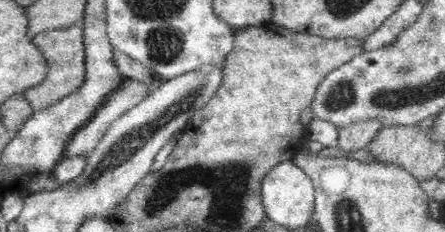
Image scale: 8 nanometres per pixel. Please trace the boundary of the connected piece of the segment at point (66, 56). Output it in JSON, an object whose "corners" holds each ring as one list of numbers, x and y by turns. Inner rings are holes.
{"corners":[[81,21,69,28,61,30,47,30,32,37,33,44,46,58,47,76,41,84,28,88,24,91,25,98,29,101,33,110,43,110,59,102,59,99,81,88,86,75,85,47,84,47,84,23]]}

